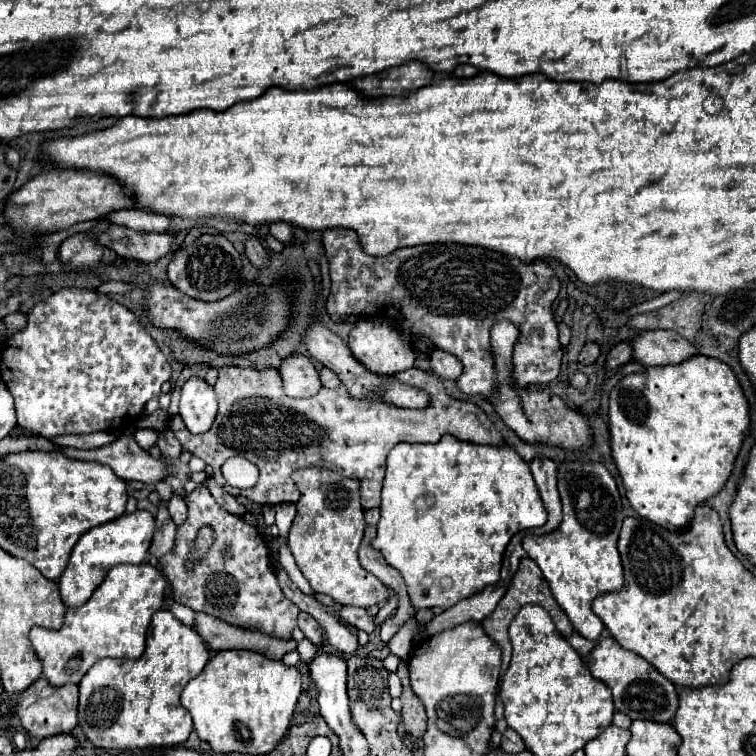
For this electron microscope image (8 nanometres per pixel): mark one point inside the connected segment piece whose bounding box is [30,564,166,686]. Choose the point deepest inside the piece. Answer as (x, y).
(112, 624)

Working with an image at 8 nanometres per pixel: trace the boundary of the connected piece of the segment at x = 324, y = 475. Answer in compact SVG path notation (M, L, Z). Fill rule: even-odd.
M322 466L300 468L292 474L292 480L302 494L296 502L296 518L288 536L272 538L270 548L274 552L278 552L282 546L290 548L312 590L330 596L338 604L368 608L384 602L390 596L388 588L376 576L366 572L358 562L358 546L366 528L358 480L340 476Z

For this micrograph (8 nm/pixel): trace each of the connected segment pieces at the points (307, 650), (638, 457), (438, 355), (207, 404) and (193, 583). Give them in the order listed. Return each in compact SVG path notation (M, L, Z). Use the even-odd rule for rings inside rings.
M304 638L298 643L297 650L300 654L300 660L306 665L312 662L316 654L316 648L314 644L307 638Z
M696 354L680 364L646 366L642 372L624 376L610 392L608 432L612 460L622 478L630 506L642 518L662 528L686 528L694 516L694 508L722 490L742 440L748 434L748 426L750 418L744 392L730 366L720 360Z
M432 350L430 372L434 372L440 380L456 380L462 374L462 364L456 356L452 356L448 352Z
M192 376L182 386L182 398L180 398L180 416L186 428L192 434L208 432L214 422L216 410L218 410L218 400L214 386L210 386L206 380L198 376Z
M198 486L194 492L186 494L184 500L188 506L188 518L182 526L178 526L174 550L160 558L160 568L174 590L174 600L196 612L200 610L212 614L232 626L252 632L266 632L268 636L282 636L282 640L288 640L296 628L300 608L282 596L278 578L274 576L270 550L258 530L246 524L244 518L228 514L220 504L216 504L204 486ZM202 526L214 528L216 542L202 564L198 564L192 572L182 574L182 562L186 560L190 544Z

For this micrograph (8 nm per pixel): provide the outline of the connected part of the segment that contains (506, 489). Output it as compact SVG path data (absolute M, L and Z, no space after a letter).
M450 434L436 444L400 442L388 454L380 514L372 548L402 574L408 596L418 610L434 606L446 610L458 600L482 592L484 586L496 584L500 580L502 554L510 538L546 522L546 508L538 496L530 468L508 442L482 446Z

